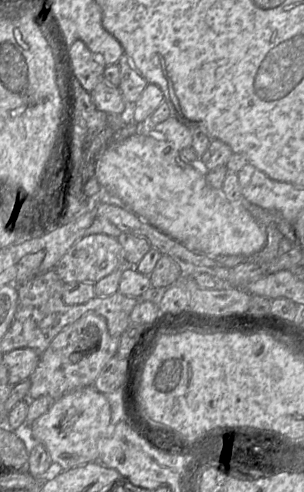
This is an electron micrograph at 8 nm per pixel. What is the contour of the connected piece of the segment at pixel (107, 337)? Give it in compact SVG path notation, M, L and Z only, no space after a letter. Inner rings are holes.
M94 311L85 313L65 326L40 355L36 368L28 378L31 386L23 400L30 404L41 396L59 399L75 389L93 386L102 368L115 356L118 346L119 337L110 335L105 318Z

